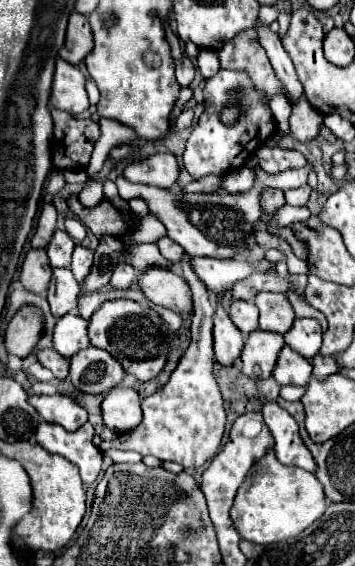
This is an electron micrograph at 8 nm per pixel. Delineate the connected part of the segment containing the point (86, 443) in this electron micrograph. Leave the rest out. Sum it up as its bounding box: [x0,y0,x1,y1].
[36,421,102,485]

